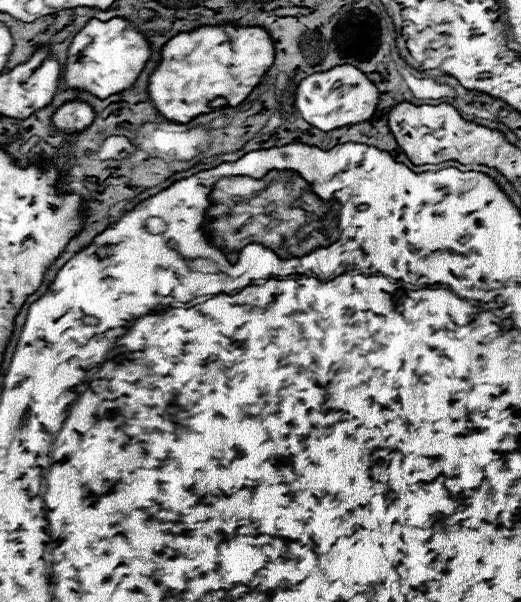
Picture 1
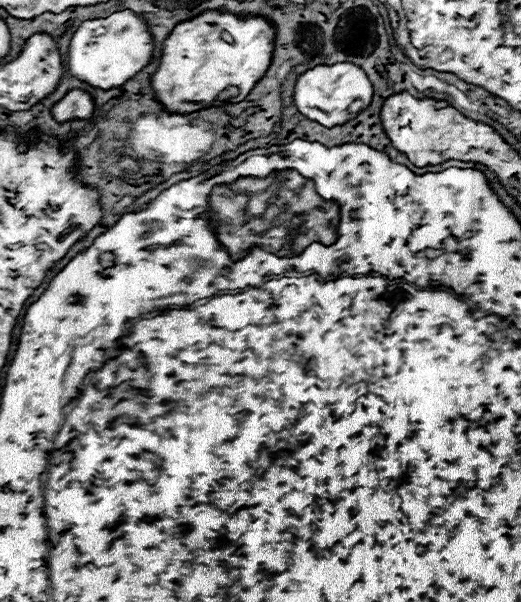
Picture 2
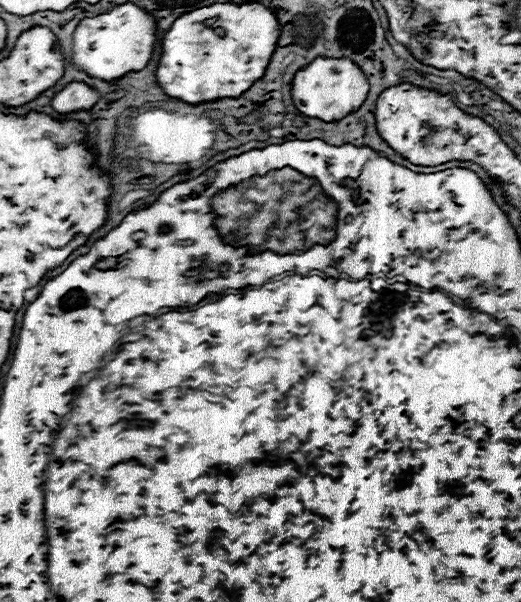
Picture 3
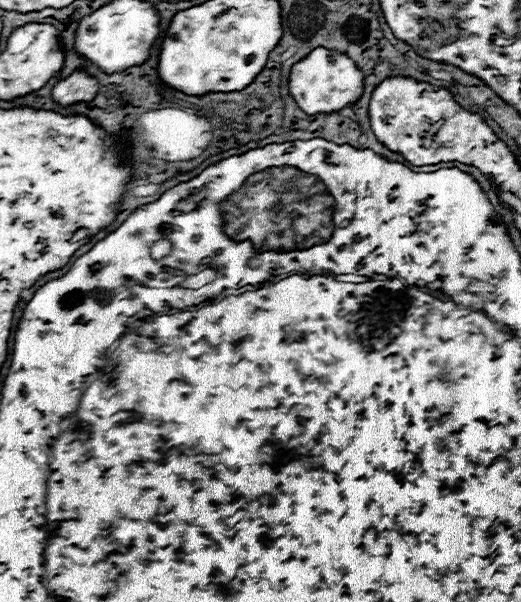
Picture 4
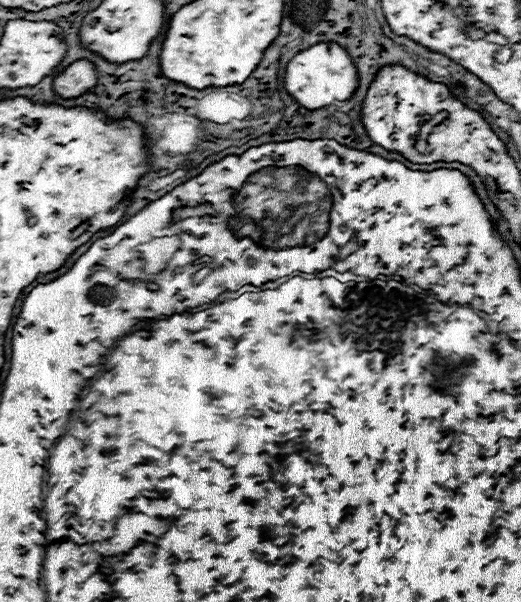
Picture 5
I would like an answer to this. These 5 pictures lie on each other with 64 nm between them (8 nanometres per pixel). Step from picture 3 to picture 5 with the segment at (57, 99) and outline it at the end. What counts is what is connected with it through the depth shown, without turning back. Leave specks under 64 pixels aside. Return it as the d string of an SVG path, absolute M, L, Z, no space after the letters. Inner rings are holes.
M86 58L76 60L74 64L70 64L68 68L64 68L56 78L54 78L54 90L62 96L62 98L74 98L80 96L82 92L90 90L92 86L96 86L96 70L94 64Z

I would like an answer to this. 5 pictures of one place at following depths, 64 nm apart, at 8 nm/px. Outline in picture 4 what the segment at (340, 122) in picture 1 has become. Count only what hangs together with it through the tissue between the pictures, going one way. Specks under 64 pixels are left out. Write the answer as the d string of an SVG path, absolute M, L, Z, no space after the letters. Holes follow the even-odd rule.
M314 48L306 58L302 58L290 68L288 90L290 96L306 114L334 112L334 110L342 110L344 106L356 102L362 96L364 76L360 68L346 54L330 52L326 48Z

